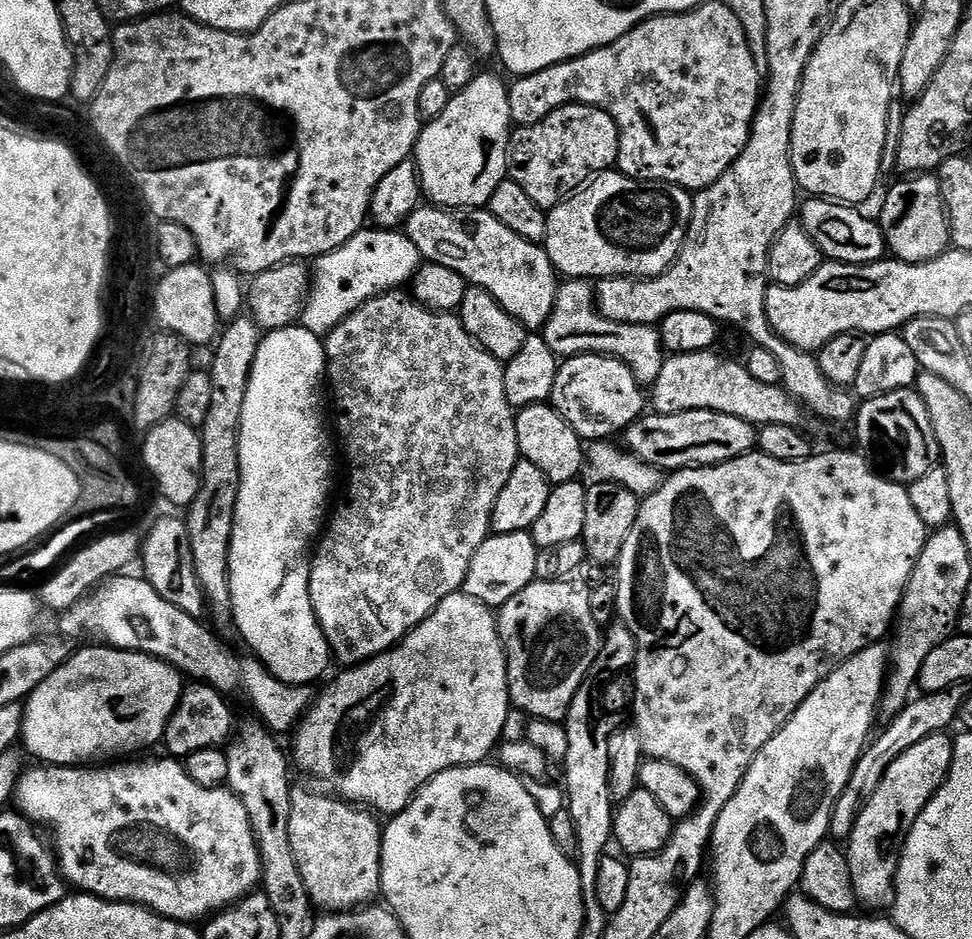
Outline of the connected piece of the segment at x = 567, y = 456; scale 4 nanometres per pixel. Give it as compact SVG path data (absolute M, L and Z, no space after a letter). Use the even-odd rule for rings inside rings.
M551 403L531 404L519 409L516 412L516 433L521 457L534 462L534 466L546 474L549 484L565 484L581 475L586 453L585 441L581 440L574 426L570 426L570 422L566 422L566 418L562 418L562 414L558 414Z

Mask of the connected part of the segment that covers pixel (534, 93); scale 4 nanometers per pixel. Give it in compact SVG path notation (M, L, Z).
M701 2L698 7L691 8L689 12L670 12L663 16L651 16L649 20L637 24L635 28L622 34L622 38L606 46L596 48L584 56L576 56L572 60L564 60L561 64L555 64L546 70L538 70L529 76L516 76L513 81L508 90L513 125L523 126L538 122L554 110L558 110L563 104L589 104L595 108L601 108L610 114L610 118L614 118L620 131L619 171L626 176L631 176L633 180L661 180L664 184L676 184L680 188L689 190L708 188L714 182L718 182L718 178L722 178L726 170L730 170L730 166L742 154L750 138L756 109L759 108L762 99L762 77L758 74L757 67L754 66L753 55L747 42L747 36L743 32L743 26L738 22L734 12L719 2L713 2L713 4Z

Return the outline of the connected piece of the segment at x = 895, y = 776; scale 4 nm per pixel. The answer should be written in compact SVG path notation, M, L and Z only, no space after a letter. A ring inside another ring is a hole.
M939 732L922 738L918 746L910 746L902 758L898 758L886 770L882 786L874 790L874 798L866 802L852 835L846 841L851 877L856 880L858 900L868 908L887 909L891 905L896 886L896 871L900 865L900 850L910 834L918 814L937 792L952 765L951 735Z

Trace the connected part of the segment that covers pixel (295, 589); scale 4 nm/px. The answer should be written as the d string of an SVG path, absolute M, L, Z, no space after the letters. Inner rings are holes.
M293 326L291 328L283 328L277 332L269 332L263 337L258 346L258 354L254 358L254 366L250 370L250 382L246 390L246 402L242 406L242 422L240 423L240 441L238 442L238 458L240 459L240 489L238 490L238 502L236 503L236 513L234 514L234 530L232 531L232 541L230 542L230 598L232 599L232 618L234 621L235 631L240 631L240 636L249 644L251 655L257 660L263 662L269 670L287 684L303 684L305 686L315 685L315 680L323 674L328 668L328 660L330 661L330 649L328 647L328 639L322 630L322 626L316 617L316 611L312 605L312 595L310 594L310 574L312 573L312 557L314 555L314 545L319 541L322 533L326 528L326 517L330 512L330 504L328 508L328 499L332 496L332 452L328 449L328 432L330 424L324 421L324 400L326 404L326 361L324 358L324 340L314 335L310 330L306 330L302 326Z

